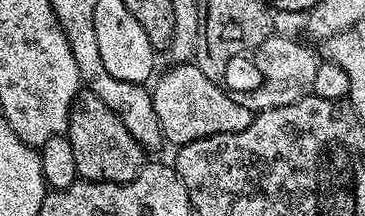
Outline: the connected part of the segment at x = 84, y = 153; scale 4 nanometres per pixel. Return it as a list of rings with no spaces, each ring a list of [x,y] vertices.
[[[84,90],[75,100],[65,134],[73,145],[73,157],[77,160],[80,180],[89,183],[128,183],[139,176],[139,170],[145,165],[144,147],[136,141],[133,133],[129,133],[129,129],[125,129],[125,121],[121,121],[121,117],[117,117],[117,113],[113,113],[113,109],[109,109],[109,105],[105,105],[105,101],[101,101],[101,97],[92,91]]]

